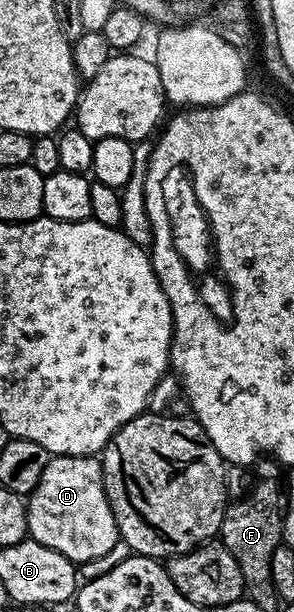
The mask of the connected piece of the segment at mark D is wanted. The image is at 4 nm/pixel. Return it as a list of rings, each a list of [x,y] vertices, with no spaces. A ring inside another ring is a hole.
[[[63,454],[51,457],[40,484],[28,496],[30,538],[60,552],[68,561],[81,564],[104,556],[119,542],[112,508],[102,483],[102,464],[97,457]]]

